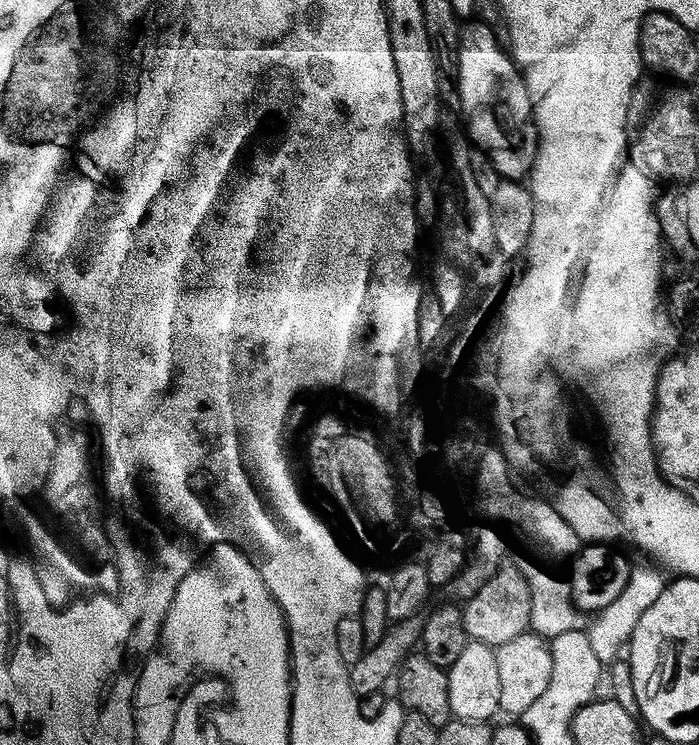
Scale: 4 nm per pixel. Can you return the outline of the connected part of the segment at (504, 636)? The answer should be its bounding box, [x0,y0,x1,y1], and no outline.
[462,566,532,646]

